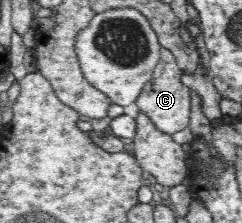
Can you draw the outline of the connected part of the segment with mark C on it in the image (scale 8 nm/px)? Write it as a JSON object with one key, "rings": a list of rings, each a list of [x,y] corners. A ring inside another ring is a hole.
{"rings":[[[162,47],[160,60],[152,71],[151,79],[143,86],[139,97],[134,101],[139,113],[147,115],[157,130],[169,135],[183,131],[190,123],[189,88],[181,82],[181,74],[182,71],[175,56]]]}

